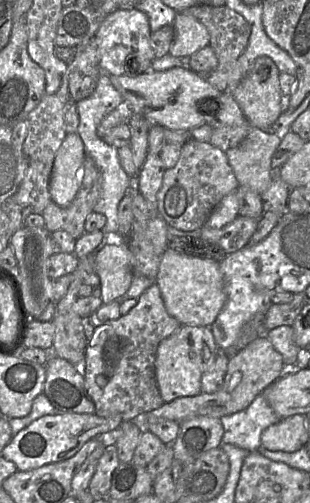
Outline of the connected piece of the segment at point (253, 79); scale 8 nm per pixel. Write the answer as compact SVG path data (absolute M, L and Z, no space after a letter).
M258 57L233 90L232 95L252 127L271 131L284 111L284 102L289 96L280 90L279 74L271 58Z

